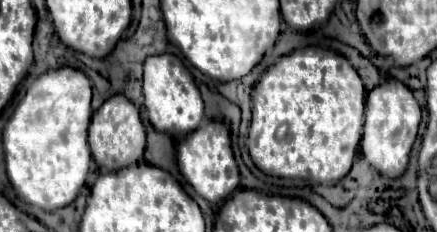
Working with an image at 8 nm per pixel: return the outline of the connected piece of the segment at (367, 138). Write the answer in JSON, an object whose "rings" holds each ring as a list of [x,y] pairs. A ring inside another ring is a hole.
{"rings":[[[389,78],[375,86],[367,94],[365,102],[365,128],[361,140],[361,154],[385,176],[401,176],[409,164],[409,152],[413,148],[417,128],[421,122],[421,108],[413,92],[399,80]]]}

